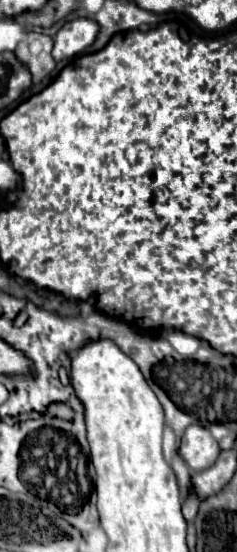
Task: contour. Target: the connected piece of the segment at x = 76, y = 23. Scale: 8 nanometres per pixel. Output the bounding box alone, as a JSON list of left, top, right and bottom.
[52,17,100,61]

